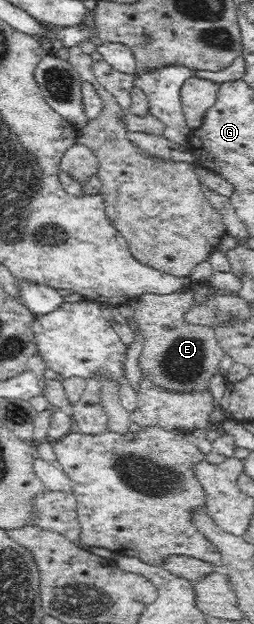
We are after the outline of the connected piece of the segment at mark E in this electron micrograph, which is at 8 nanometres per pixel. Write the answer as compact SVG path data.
M185 287L169 295L146 293L132 299L128 304L135 310L138 330L144 336L144 349L138 358L142 378L154 387L172 390L174 393L198 392L210 386L210 378L218 372L218 362L225 356L217 343L215 330L184 321L184 310L194 305L195 292Z

